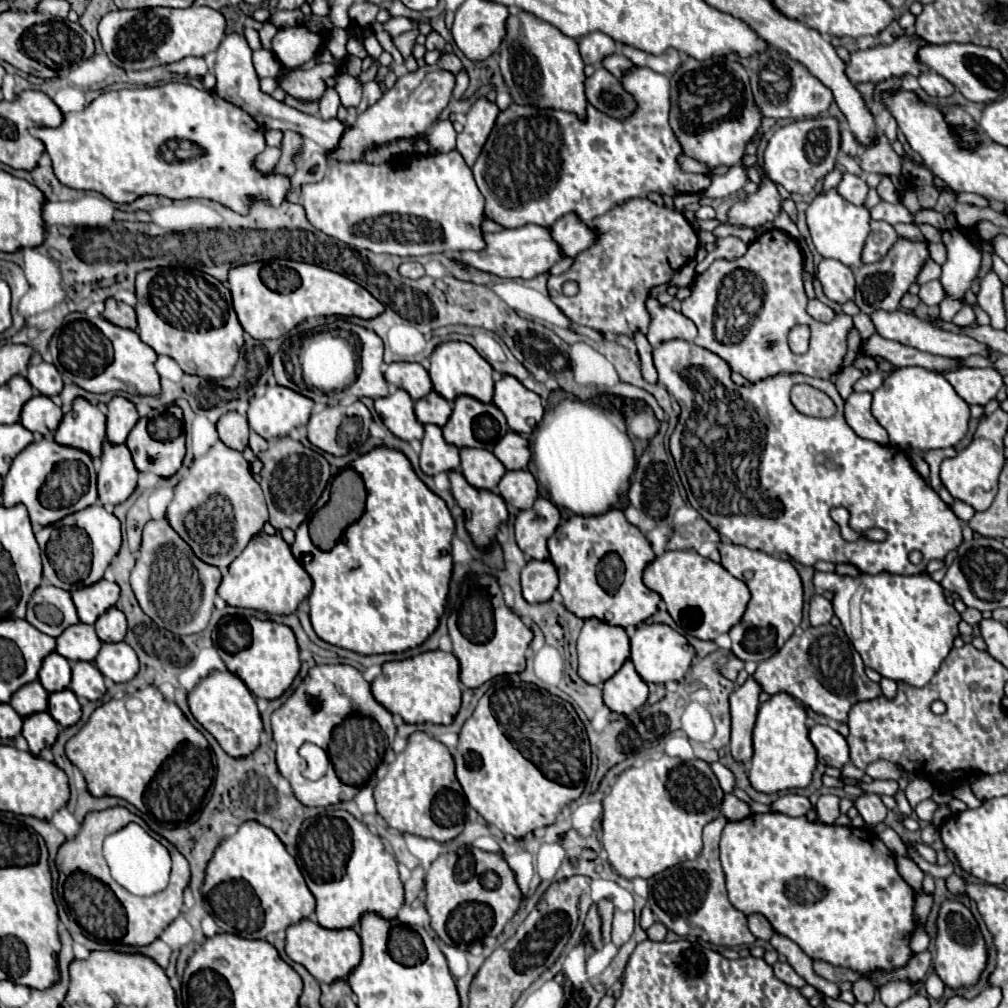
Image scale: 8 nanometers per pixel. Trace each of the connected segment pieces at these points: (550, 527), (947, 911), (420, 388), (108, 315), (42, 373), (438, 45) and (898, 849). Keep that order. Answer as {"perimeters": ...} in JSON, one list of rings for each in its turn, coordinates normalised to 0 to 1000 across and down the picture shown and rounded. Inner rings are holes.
{"perimeters":[[[[534,494],[524,508],[516,508],[512,514],[512,538],[516,546],[530,556],[544,556],[544,534],[552,528],[556,520],[554,504],[542,496]]],[[[938,893],[931,907],[931,929],[929,929],[929,948],[927,948],[927,964],[933,972],[944,980],[966,980],[980,956],[980,940],[976,929],[970,921],[964,905],[946,893]]],[[[393,359],[383,365],[383,379],[391,385],[399,385],[407,391],[409,397],[419,397],[429,389],[429,379],[419,361]]],[[[113,296],[105,298],[105,308],[103,308],[103,315],[119,325],[127,325],[127,327],[135,327],[135,310],[131,304],[123,302],[123,300],[115,300]]],[[[40,359],[28,363],[28,379],[34,383],[36,389],[44,393],[58,393],[62,389],[62,375],[60,369],[54,365],[54,361]]],[[[429,32],[425,38],[423,38],[423,50],[435,50],[435,52],[438,52],[442,48],[442,42],[440,42],[440,38],[435,34],[435,32]]],[[[879,821],[875,827],[873,827],[873,833],[889,847],[889,849],[893,849],[893,847],[899,847],[899,843],[897,843],[897,837],[895,837],[895,833],[893,833],[893,829],[885,823],[885,821]]]]}

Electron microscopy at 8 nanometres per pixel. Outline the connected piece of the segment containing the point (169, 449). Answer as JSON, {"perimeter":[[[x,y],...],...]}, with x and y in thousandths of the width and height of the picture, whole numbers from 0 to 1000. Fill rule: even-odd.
{"perimeter":[[[139,415],[125,437],[125,442],[131,448],[137,468],[151,468],[159,474],[173,472],[181,462],[183,433],[179,431],[173,437],[159,438],[149,435],[145,423],[147,423],[147,417]]]}

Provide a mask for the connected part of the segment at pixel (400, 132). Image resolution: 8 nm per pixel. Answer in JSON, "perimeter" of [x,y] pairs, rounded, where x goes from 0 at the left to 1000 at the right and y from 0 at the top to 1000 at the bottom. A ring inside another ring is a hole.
{"perimeter":[[[423,65],[411,73],[403,73],[395,77],[391,87],[383,89],[371,105],[367,105],[361,113],[353,117],[349,125],[345,125],[345,131],[341,131],[337,139],[337,147],[325,153],[325,157],[353,161],[369,145],[379,145],[395,137],[409,137],[421,131],[435,119],[437,111],[444,105],[448,97],[448,89],[450,89],[450,73],[437,69],[435,65]]]}

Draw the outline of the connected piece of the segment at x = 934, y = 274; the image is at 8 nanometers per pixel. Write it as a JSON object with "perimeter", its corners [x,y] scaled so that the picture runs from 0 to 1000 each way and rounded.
{"perimeter":[[[924,256],[919,260],[917,266],[913,269],[909,280],[912,283],[915,283],[919,280],[922,280],[926,277],[932,277],[934,274],[934,264],[928,261]]]}

